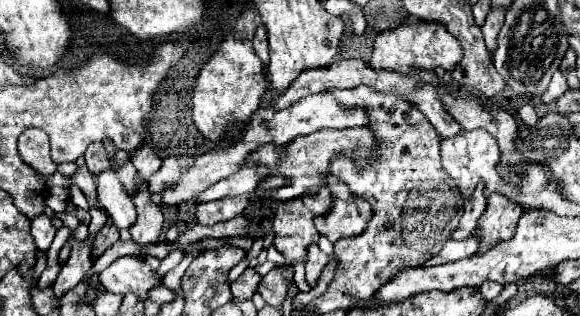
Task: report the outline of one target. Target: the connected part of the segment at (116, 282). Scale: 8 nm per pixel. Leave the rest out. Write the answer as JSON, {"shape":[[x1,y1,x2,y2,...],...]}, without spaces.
{"shape":[[124,256,112,262,102,274,100,282,106,290,114,294,136,294,138,300,146,300,148,292,156,286,162,286,162,276,152,270,146,262,138,260,136,256]]}

